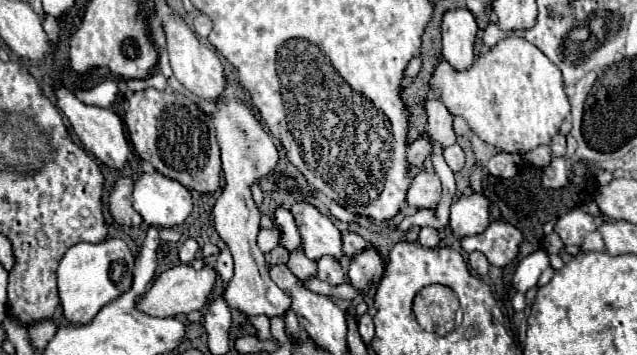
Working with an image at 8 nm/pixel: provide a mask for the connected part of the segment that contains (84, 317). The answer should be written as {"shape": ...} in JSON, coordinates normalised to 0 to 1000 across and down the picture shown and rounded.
{"shape":[[[168,673],[159,685],[121,685],[96,730],[89,758],[93,786],[93,848],[99,893],[111,915],[133,915],[143,904],[159,865],[174,854],[181,837],[196,825],[209,792],[209,713],[190,673]]]}

